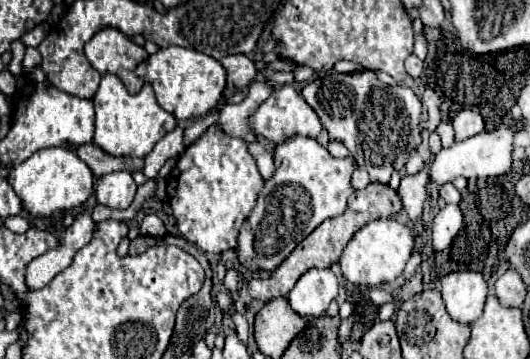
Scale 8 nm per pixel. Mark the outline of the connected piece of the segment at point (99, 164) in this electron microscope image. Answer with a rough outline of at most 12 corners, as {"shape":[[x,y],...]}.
{"shape":[[95,143],[69,147],[101,177],[111,171],[141,171],[143,159],[113,157]]}

